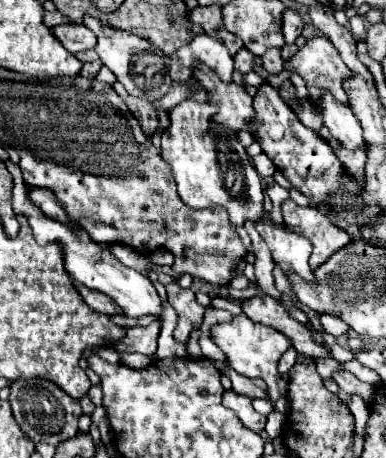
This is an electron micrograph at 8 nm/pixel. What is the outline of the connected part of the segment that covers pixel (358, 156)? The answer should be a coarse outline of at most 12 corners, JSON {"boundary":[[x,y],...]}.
{"boundary":[[340,148],[336,158],[344,162],[358,186],[364,186],[366,152]]}

